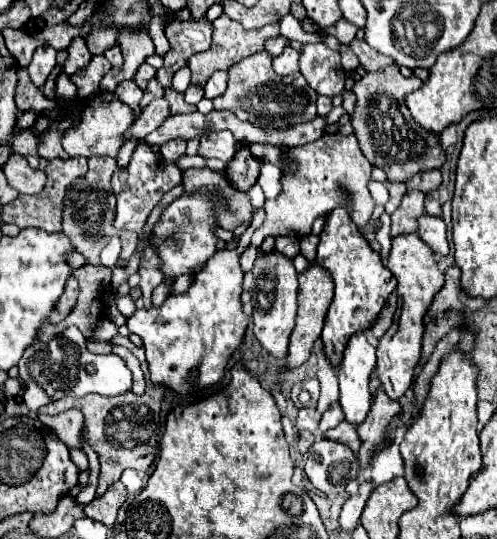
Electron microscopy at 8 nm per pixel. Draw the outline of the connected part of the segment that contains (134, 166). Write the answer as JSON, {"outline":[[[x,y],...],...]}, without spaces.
{"outline":[[[140,142],[134,150],[134,156],[126,168],[120,168],[112,176],[112,192],[116,196],[116,216],[114,216],[114,228],[118,230],[130,230],[136,232],[138,238],[144,240],[144,244],[150,244],[150,234],[144,232],[144,224],[152,212],[152,208],[160,202],[160,198],[172,190],[174,186],[182,184],[182,170],[176,162],[166,162],[160,156],[152,152],[152,148],[144,142]]]}

